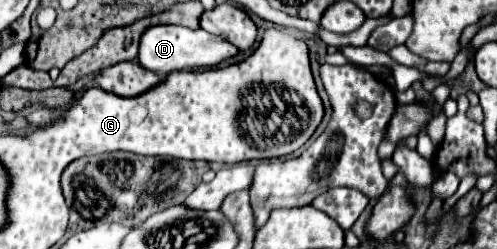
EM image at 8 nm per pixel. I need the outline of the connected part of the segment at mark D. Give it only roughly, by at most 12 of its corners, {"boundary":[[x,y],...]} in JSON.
{"boundary":[[148,27],[138,63],[166,77],[210,69],[240,49],[204,29]]}

